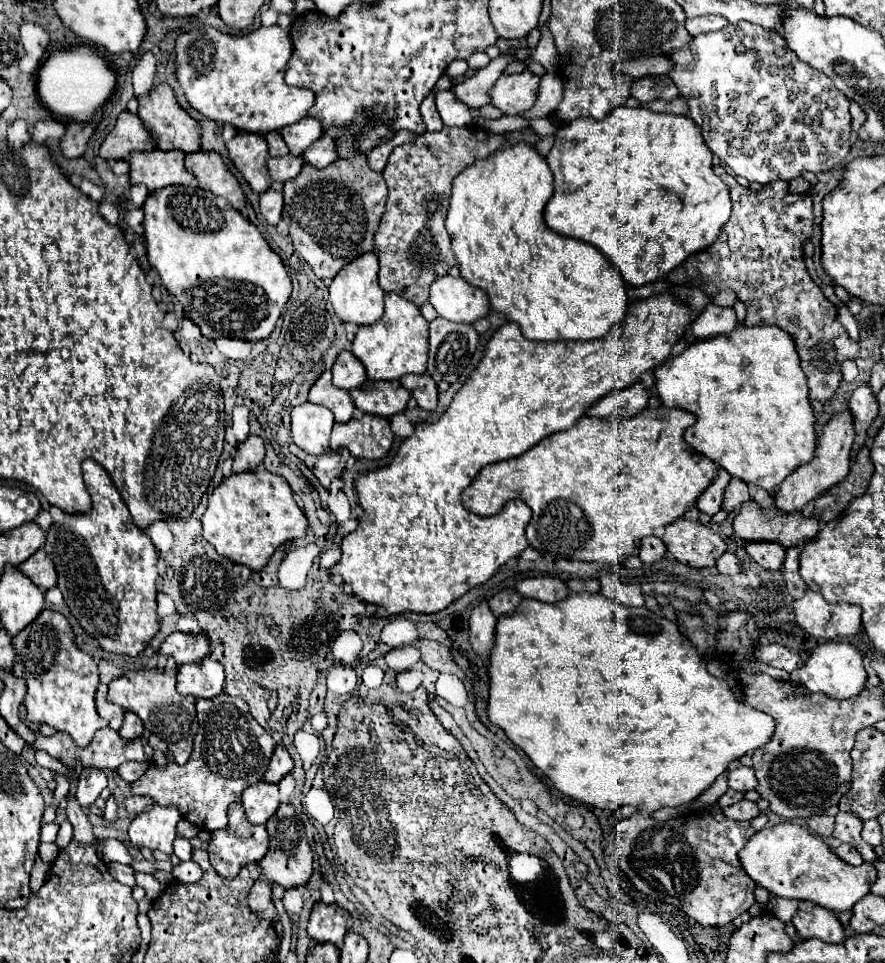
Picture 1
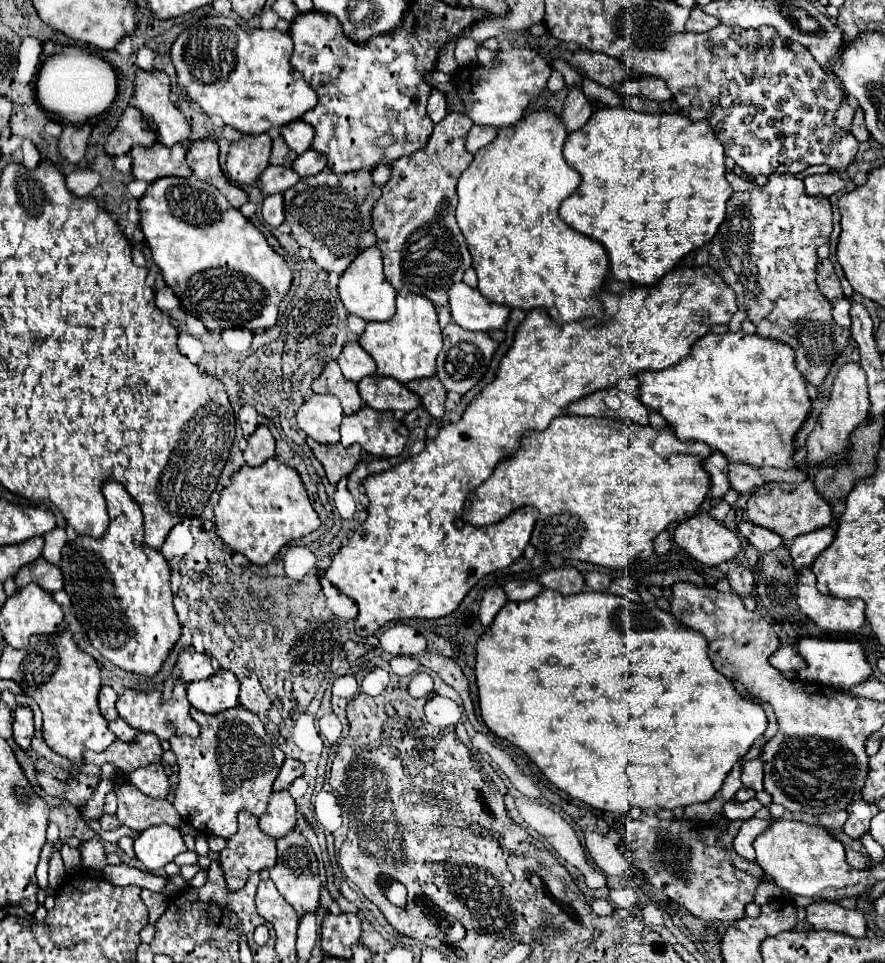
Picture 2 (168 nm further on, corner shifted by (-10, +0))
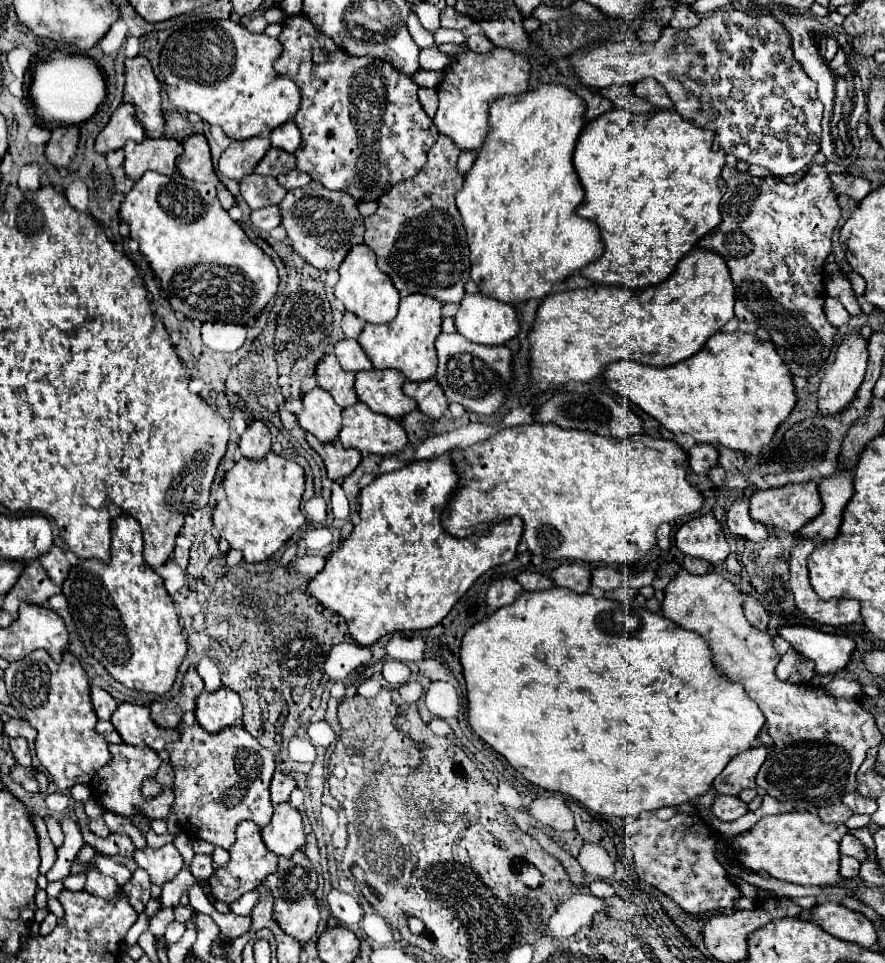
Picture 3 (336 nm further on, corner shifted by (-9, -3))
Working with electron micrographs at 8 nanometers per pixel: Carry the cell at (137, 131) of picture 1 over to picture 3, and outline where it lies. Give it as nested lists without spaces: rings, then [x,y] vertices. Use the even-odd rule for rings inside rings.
[[[121,104],[109,124],[99,132],[95,140],[95,152],[107,154],[113,150],[121,150],[127,140],[143,142],[145,130],[141,128],[141,122],[135,118],[135,108],[131,104]]]

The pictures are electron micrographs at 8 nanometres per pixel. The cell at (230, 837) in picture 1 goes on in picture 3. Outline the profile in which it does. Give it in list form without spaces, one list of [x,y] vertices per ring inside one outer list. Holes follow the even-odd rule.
[[[245,820],[237,826],[237,840],[229,848],[231,860],[225,866],[215,868],[215,872],[209,878],[215,900],[231,904],[233,900],[241,898],[245,892],[255,890],[269,874],[273,874],[277,870],[277,856],[265,848],[259,832],[261,832],[261,828],[249,820]]]

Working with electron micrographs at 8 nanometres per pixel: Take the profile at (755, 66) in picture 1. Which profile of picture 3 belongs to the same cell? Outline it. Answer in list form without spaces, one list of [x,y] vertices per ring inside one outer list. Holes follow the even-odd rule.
[[[717,10],[711,16],[703,16],[701,26],[697,28],[677,30],[665,26],[657,42],[611,42],[599,48],[577,50],[569,60],[579,80],[595,88],[613,84],[633,86],[643,78],[655,78],[667,90],[677,112],[685,120],[713,130],[719,148],[733,154],[737,160],[767,168],[773,176],[783,178],[803,170],[819,152],[823,104],[817,98],[817,82],[805,74],[801,64],[797,64],[793,50],[789,48],[789,34],[785,34],[785,28],[771,16],[755,18],[745,16],[741,10]]]

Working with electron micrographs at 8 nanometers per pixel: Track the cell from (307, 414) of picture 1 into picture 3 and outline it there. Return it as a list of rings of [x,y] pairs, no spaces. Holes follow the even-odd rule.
[[[313,388],[303,396],[303,412],[297,416],[297,422],[319,442],[333,442],[341,430],[341,408],[329,392]]]

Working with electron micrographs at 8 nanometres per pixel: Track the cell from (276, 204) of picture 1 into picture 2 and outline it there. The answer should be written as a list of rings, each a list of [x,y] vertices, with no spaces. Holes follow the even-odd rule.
[[[280,193],[268,195],[262,203],[262,217],[270,227],[278,227],[284,223],[284,197]]]

